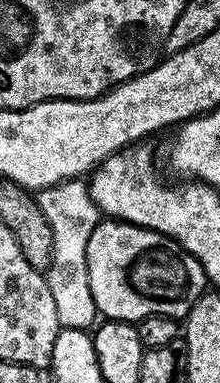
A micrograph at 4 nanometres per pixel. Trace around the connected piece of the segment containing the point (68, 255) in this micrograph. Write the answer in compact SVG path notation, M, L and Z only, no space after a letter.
M80 179L39 190L36 196L38 206L52 227L53 261L46 278L56 302L58 324L65 329L89 330L95 324L98 312L88 285L87 247L89 236L99 223L100 210L91 198L89 186Z

